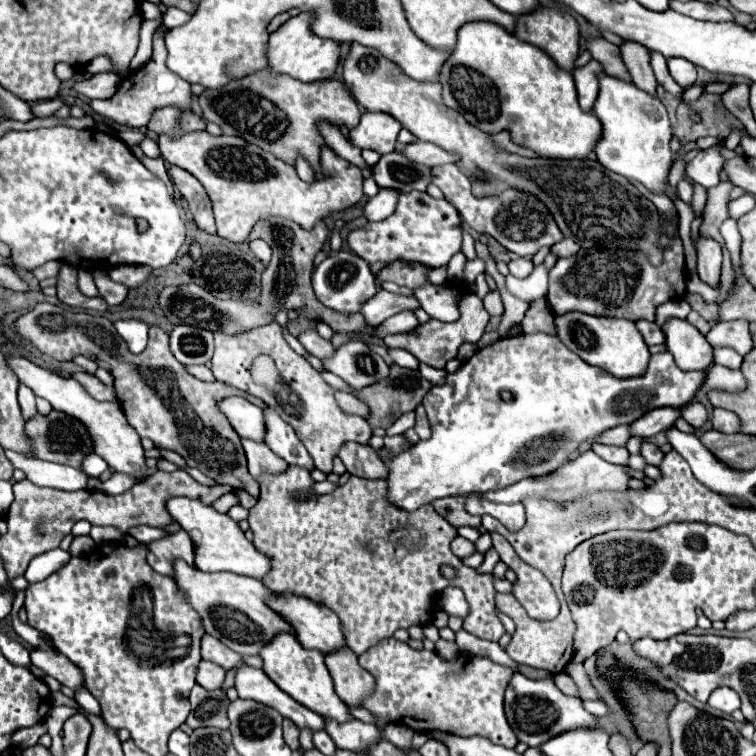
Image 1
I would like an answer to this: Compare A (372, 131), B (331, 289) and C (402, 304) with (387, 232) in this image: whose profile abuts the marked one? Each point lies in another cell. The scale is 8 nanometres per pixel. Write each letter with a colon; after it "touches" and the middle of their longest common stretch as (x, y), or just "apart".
A: apart
B: touches (357, 255)
C: apart

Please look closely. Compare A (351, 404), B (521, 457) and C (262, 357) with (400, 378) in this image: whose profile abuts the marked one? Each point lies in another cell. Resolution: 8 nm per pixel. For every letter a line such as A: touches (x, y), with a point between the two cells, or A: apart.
A: touches (362, 403)
B: touches (426, 393)
C: touches (368, 423)

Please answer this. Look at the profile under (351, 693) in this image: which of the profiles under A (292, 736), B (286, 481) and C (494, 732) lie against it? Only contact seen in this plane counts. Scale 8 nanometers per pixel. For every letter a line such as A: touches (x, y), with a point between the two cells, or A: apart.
A: apart
B: touches (352, 650)
C: touches (371, 674)

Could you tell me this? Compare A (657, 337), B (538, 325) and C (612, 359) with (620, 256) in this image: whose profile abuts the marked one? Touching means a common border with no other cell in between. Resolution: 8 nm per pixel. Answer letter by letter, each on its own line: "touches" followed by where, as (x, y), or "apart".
A: touches (645, 319)
B: touches (550, 306)
C: touches (595, 315)

